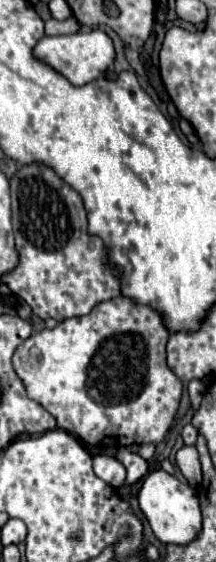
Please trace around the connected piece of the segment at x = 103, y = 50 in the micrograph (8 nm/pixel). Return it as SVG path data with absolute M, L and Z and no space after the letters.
M90 28L90 30L68 34L68 36L44 36L36 44L34 54L36 54L36 58L50 64L56 72L64 74L74 86L84 86L88 82L94 82L116 60L116 50L114 50L110 36L98 28Z

